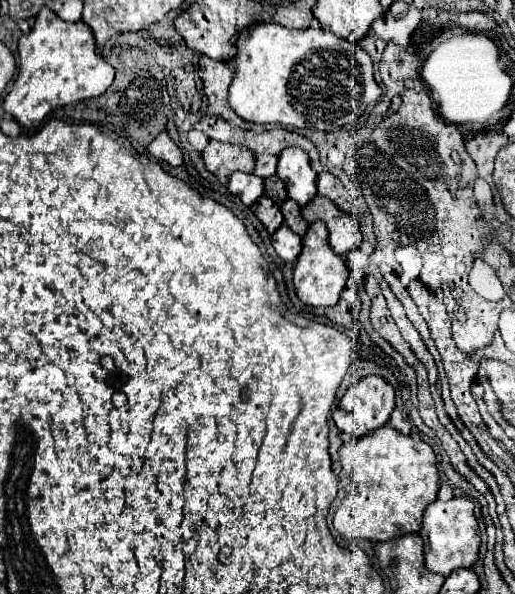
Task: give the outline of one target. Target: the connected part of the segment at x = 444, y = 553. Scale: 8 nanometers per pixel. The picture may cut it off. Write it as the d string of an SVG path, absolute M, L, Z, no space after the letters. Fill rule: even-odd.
M452 498L448 502L436 500L426 508L420 536L424 540L426 568L430 572L448 576L458 568L472 568L480 552L480 528L474 516L474 504L470 498Z

